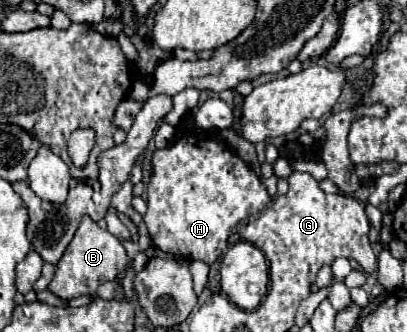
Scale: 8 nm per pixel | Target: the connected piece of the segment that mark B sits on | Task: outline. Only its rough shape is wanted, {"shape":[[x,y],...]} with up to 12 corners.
{"shape":[[82,218],[48,290],[96,294],[128,264],[118,238]]}

